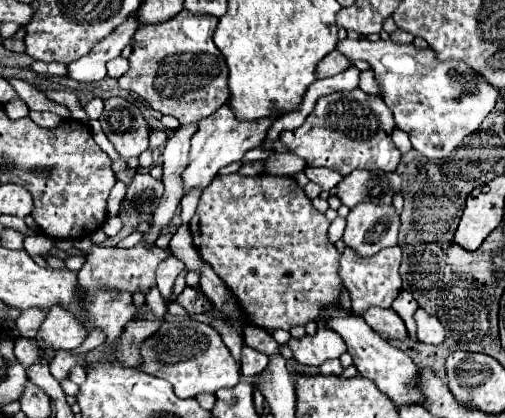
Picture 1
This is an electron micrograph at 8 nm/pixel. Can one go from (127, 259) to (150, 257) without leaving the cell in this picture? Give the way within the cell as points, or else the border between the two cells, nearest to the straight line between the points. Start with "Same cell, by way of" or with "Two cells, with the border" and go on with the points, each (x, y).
Same cell, by way of (138, 252)

